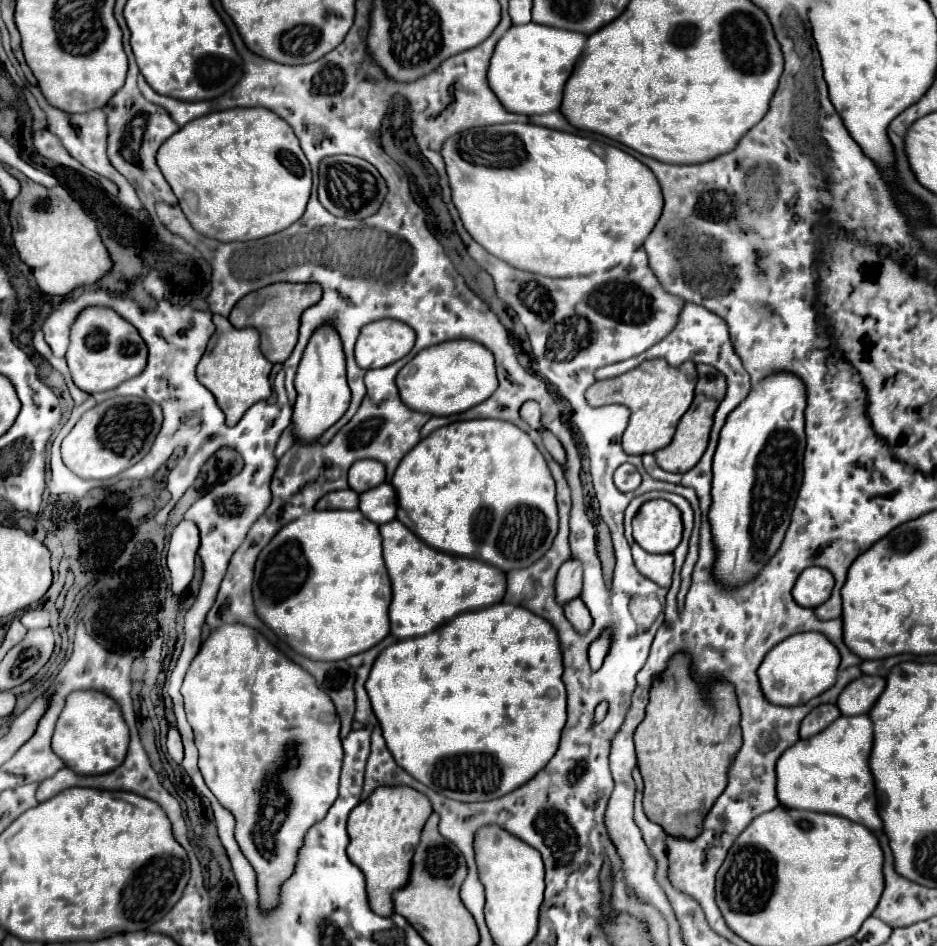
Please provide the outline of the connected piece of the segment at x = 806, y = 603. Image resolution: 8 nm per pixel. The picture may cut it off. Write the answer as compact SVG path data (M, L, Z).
M808 567L800 573L800 577L792 589L792 597L796 599L798 605L814 609L830 597L832 587L834 587L834 577L832 577L832 573L828 573L828 569Z

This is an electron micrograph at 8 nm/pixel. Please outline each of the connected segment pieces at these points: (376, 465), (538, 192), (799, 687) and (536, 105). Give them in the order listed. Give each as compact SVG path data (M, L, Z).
M374 459L356 461L348 471L348 485L356 493L364 493L364 491L384 483L384 479L386 479L384 465L380 461L374 461Z
M504 123L504 125L488 125L488 127L476 127L476 129L466 129L462 133L456 133L444 141L440 153L446 163L448 183L452 189L452 201L460 213L460 219L462 219L466 231L488 253L500 257L502 261L510 263L512 267L518 267L518 269L524 269L530 273L538 273L538 275L548 275L548 277L576 277L576 275L590 275L594 271L612 269L614 265L626 265L636 257L636 253L644 253L648 259L644 248L640 245L648 237L648 231L654 229L654 225L660 217L660 209L662 209L660 185L658 185L656 177L652 177L652 173L646 165L642 165L638 159L624 153L622 149L618 149L614 145L606 145L602 141L588 139L588 137L562 133L562 131L554 131L554 129L546 129L546 127L538 127L538 125L530 125L530 123Z
M820 633L792 635L782 643L778 643L758 667L762 695L772 705L782 705L782 707L804 705L836 683L838 665L840 665L838 649L824 635Z
M536 23L512 25L512 29L508 29L496 43L486 75L488 85L502 107L510 113L522 115L558 111L564 81L568 81L576 65L576 57L580 57L580 49L584 49L584 37L586 35L582 33L568 33L564 29L552 29Z

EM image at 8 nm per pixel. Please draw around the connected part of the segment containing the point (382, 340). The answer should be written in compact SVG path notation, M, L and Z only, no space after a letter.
M380 319L362 327L356 341L356 363L362 369L386 367L414 347L416 333L396 319Z

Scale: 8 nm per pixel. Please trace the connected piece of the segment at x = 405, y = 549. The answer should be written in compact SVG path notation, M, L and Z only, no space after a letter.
M398 519L380 525L380 533L382 533L384 561L386 561L390 581L392 581L392 593L394 593L392 605L390 605L390 625L392 625L394 637L408 639L408 637L428 635L464 611L490 607L490 605L502 601L502 597L506 593L506 575L500 569L496 569L492 565L484 565L482 561L474 561L470 557L458 557L458 555L448 555L448 553L436 551L436 549L428 547L424 541L420 541Z

